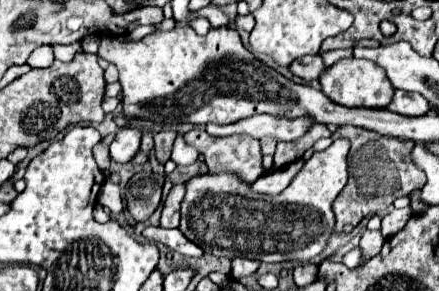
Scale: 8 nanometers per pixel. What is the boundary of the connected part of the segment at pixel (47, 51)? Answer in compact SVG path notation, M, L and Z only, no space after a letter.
M41 45L41 47L37 47L37 49L29 55L29 59L27 59L27 63L29 63L31 67L47 67L47 65L51 65L53 61L55 61L53 45Z

